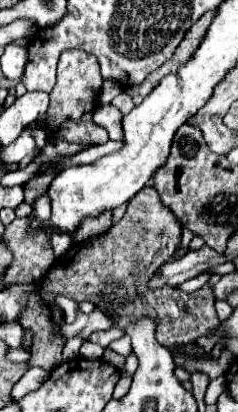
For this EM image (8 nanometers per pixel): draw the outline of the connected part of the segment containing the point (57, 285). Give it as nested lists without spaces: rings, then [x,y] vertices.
[[[147,185],[135,199],[131,199],[123,219],[109,229],[109,233],[87,241],[75,243],[63,257],[59,257],[47,275],[47,279],[39,281],[29,297],[29,307],[25,307],[19,323],[33,333],[33,343],[30,348],[29,367],[53,369],[62,361],[62,349],[66,339],[59,335],[65,322],[64,313],[55,303],[55,295],[67,295],[75,301],[93,301],[95,307],[105,311],[115,323],[119,319],[121,307],[135,307],[137,321],[139,317],[151,317],[157,325],[155,337],[157,341],[171,349],[173,345],[185,345],[197,341],[207,335],[207,327],[215,327],[215,295],[213,285],[205,283],[195,293],[185,293],[179,287],[163,285],[163,289],[149,289],[147,283],[153,275],[171,259],[175,259],[181,243],[181,223],[169,207],[163,205],[155,187]]]

